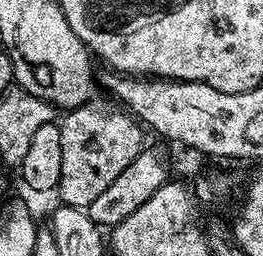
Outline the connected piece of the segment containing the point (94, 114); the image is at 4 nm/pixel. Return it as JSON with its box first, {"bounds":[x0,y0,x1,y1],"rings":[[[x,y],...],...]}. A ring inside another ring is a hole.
{"bounds":[56,102,144,209],"rings":[[[91,102],[83,108],[72,108],[65,113],[66,116],[60,120],[58,129],[60,130],[61,165],[60,182],[56,189],[56,196],[59,196],[61,203],[67,208],[89,209],[90,203],[95,200],[113,182],[113,180],[124,174],[128,166],[132,163],[132,158],[136,158],[142,153],[144,141],[142,132],[144,128],[129,111],[121,107],[101,108],[98,102]]]}

